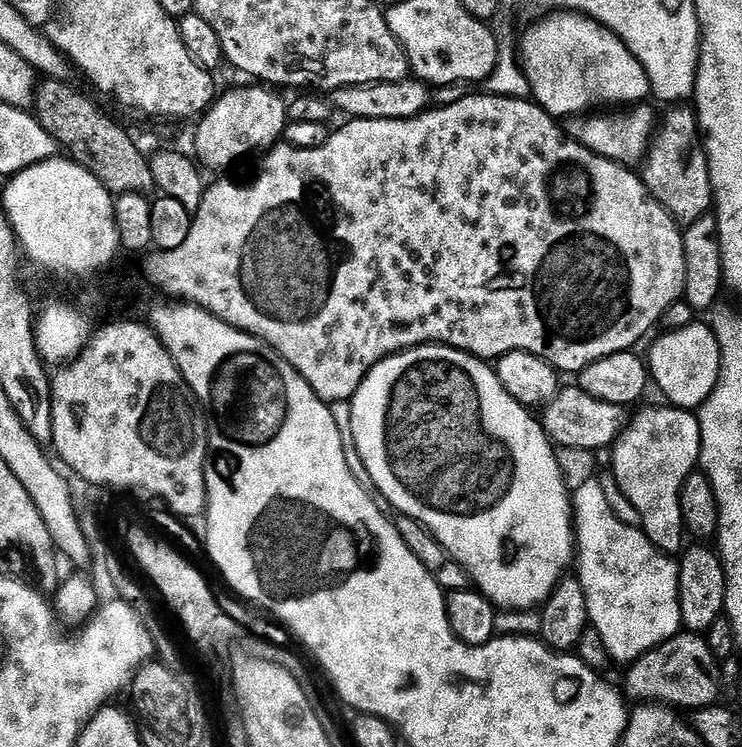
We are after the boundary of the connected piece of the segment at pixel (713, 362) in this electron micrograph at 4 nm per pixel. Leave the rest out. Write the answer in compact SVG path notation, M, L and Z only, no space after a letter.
M697 322L683 329L684 340L667 340L660 336L652 344L652 353L646 356L651 379L664 391L669 405L685 410L699 409L714 390L720 377L720 347L707 323Z

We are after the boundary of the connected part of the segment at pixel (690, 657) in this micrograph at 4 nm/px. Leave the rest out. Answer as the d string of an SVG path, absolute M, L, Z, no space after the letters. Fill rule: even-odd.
M677 632L657 648L651 648L647 654L632 661L627 672L622 692L629 701L640 700L636 702L671 706L676 710L695 710L713 707L720 700L720 664L710 650L707 639L694 632Z

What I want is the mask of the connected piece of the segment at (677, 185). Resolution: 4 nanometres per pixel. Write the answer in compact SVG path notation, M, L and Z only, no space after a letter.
M676 106L673 112L663 113L658 127L652 133L648 155L642 161L642 179L648 193L666 209L681 226L698 222L714 208L712 179L708 169L708 153L702 139L700 122L688 106Z

